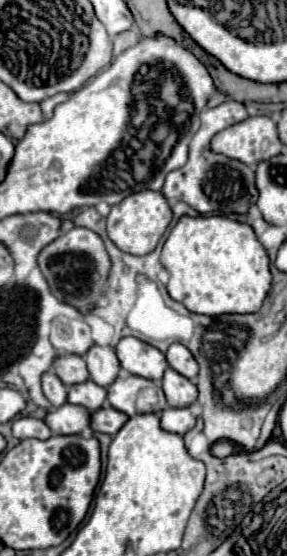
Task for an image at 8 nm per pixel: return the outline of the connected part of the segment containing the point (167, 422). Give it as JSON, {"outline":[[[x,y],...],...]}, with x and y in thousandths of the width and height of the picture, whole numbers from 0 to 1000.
{"outline":[[[582,732],[561,743],[561,768],[575,775],[645,782],[659,772],[672,772],[672,764],[679,764],[679,746],[666,743],[659,732],[631,732],[631,736]]]}

